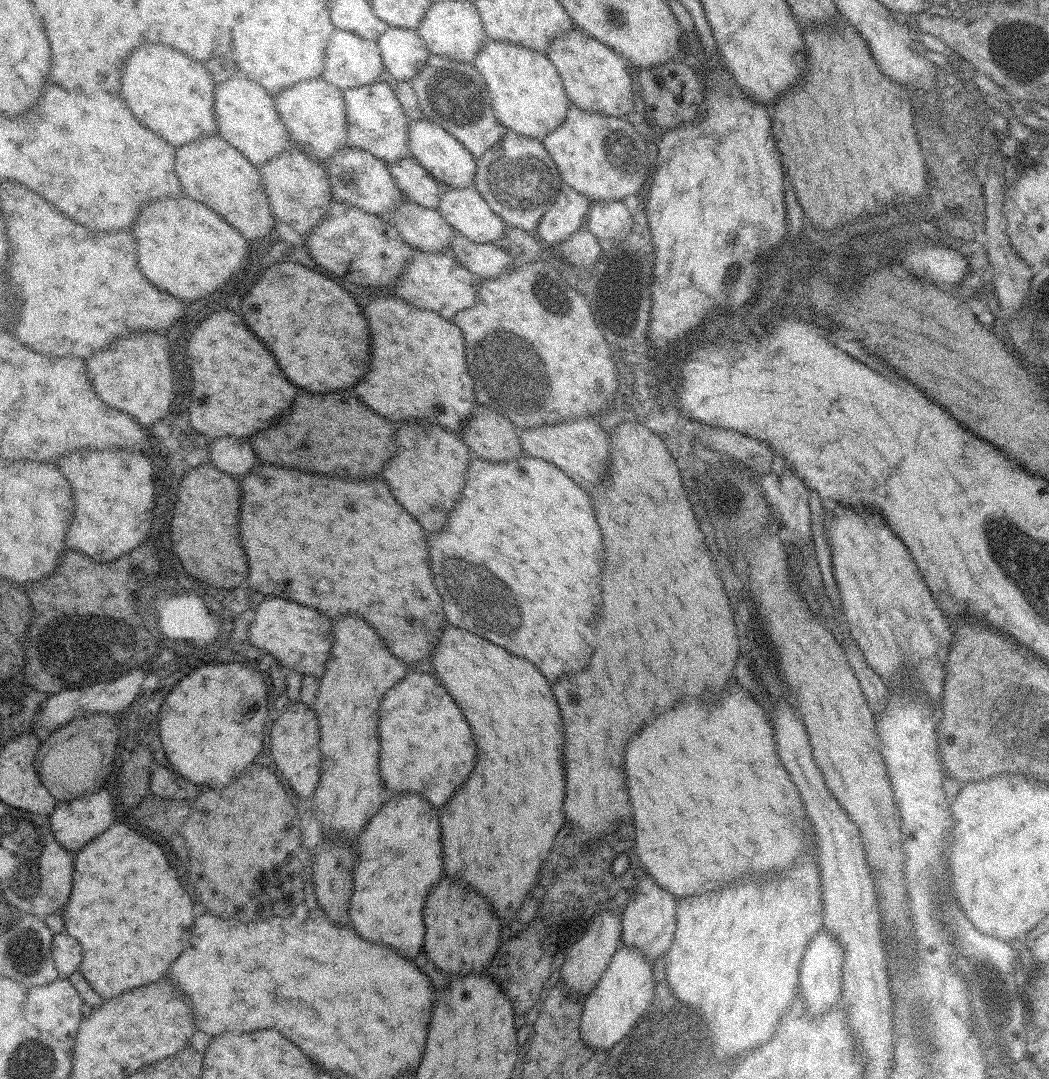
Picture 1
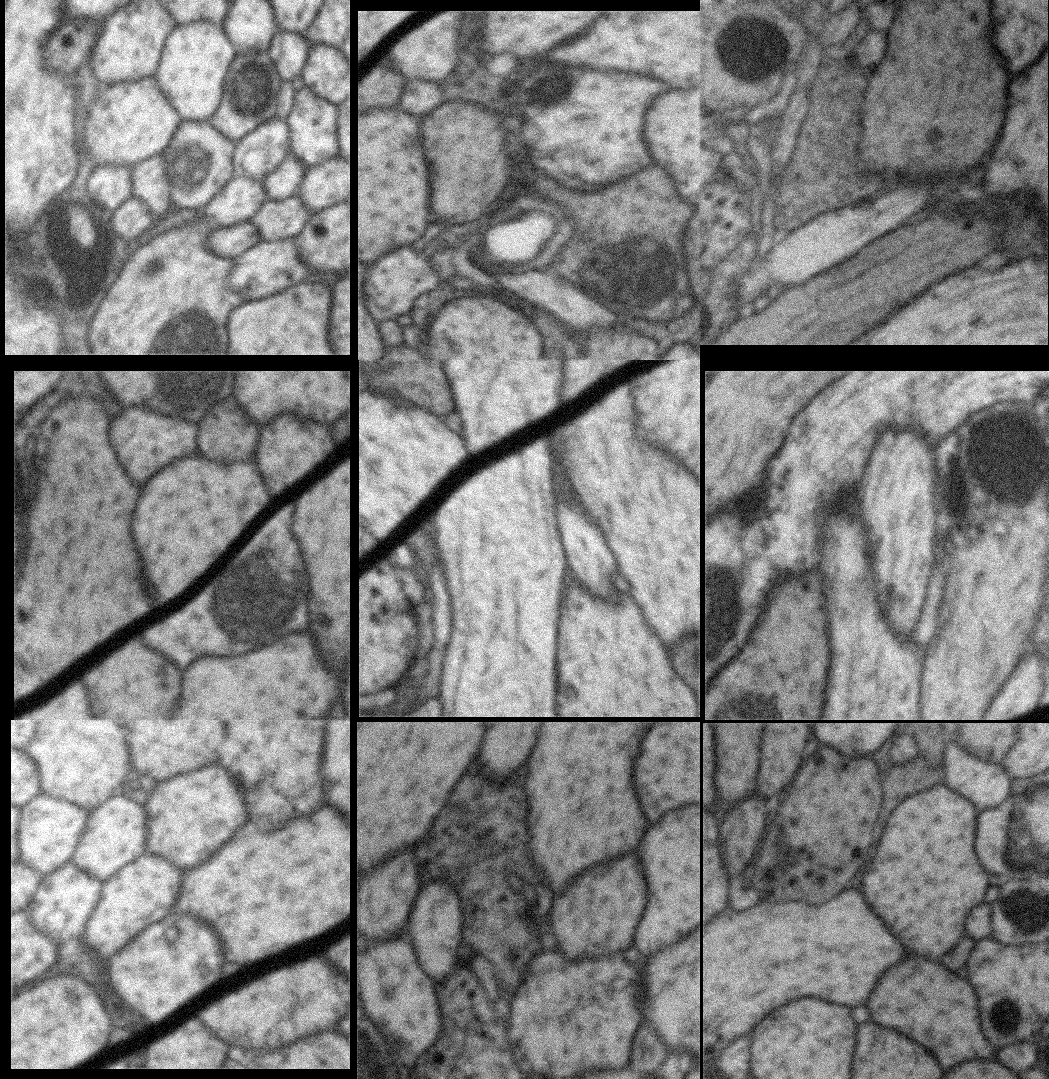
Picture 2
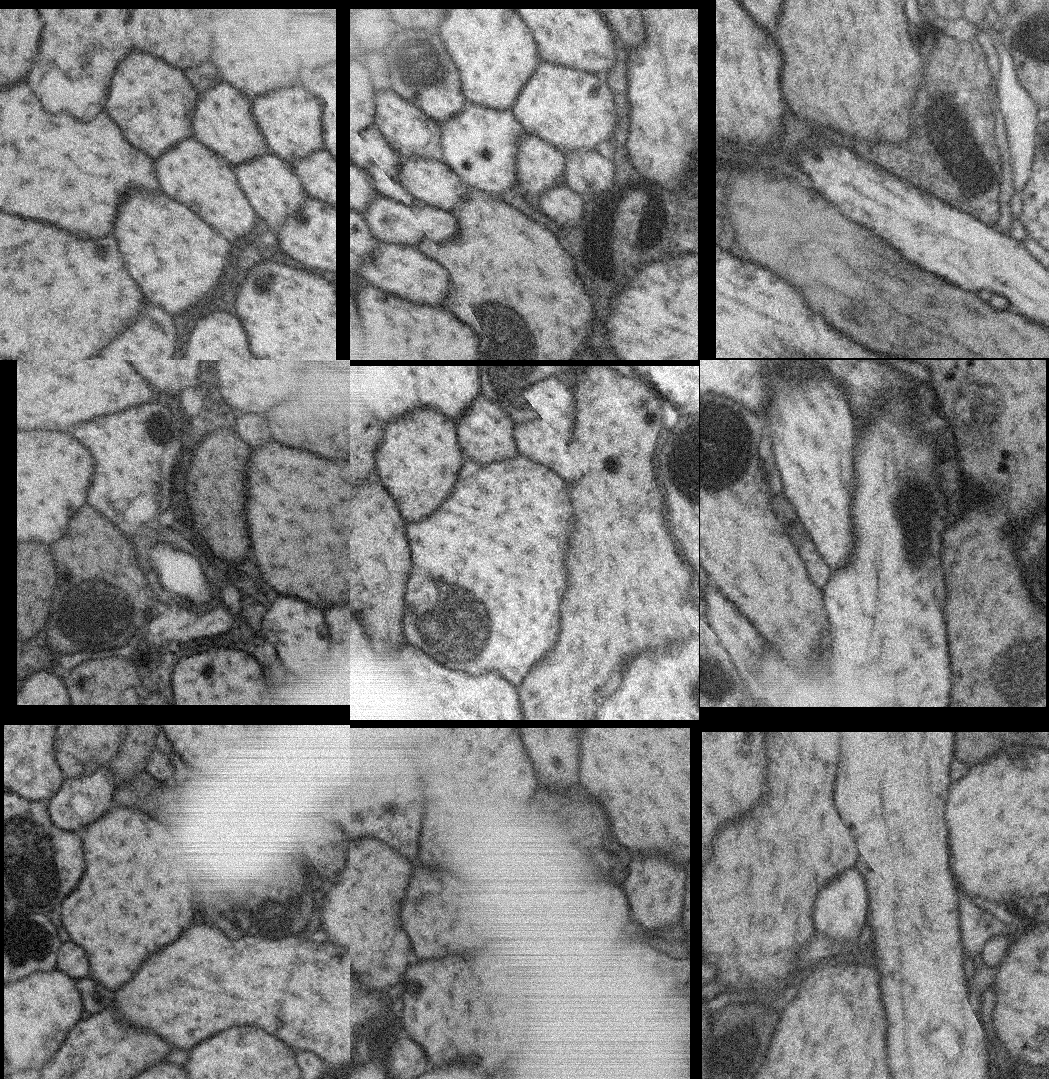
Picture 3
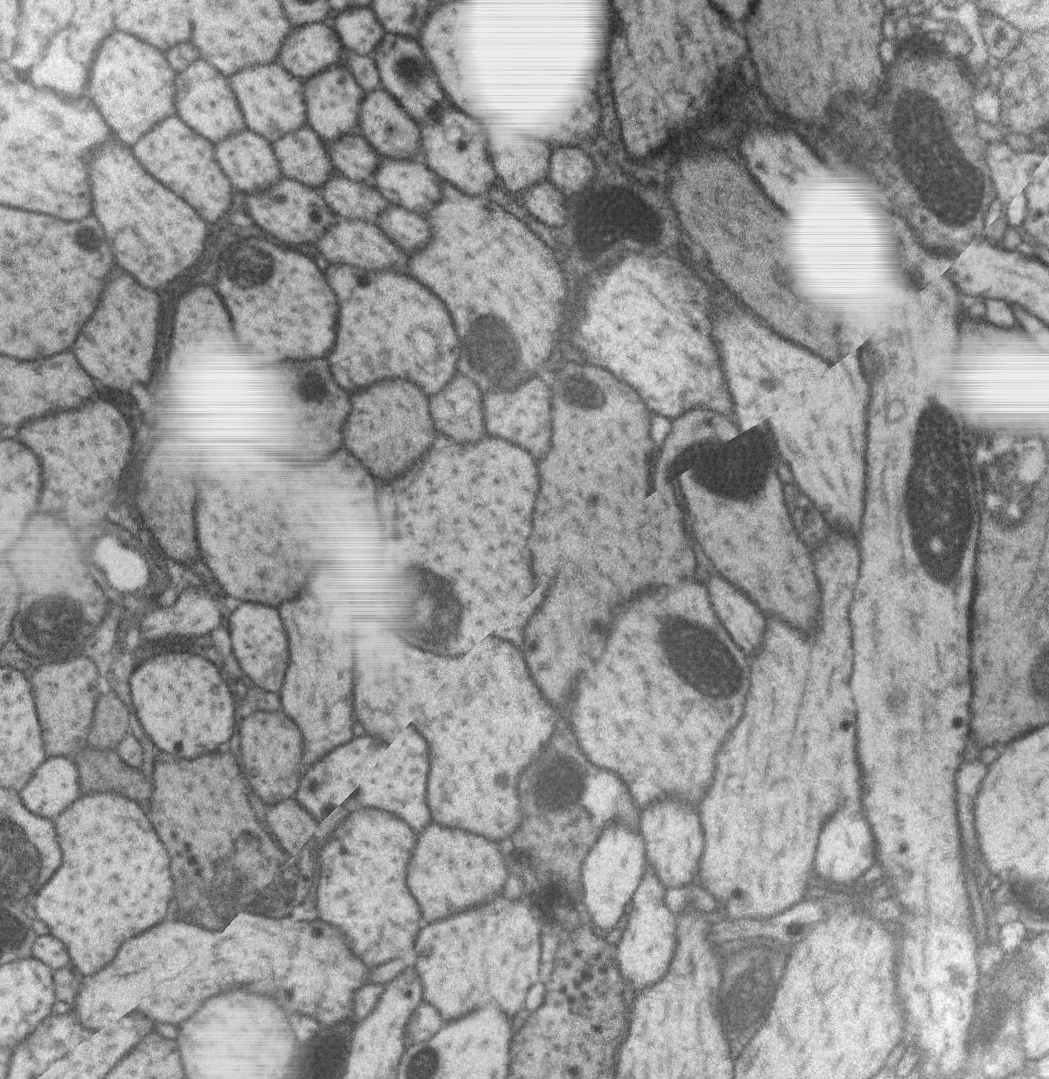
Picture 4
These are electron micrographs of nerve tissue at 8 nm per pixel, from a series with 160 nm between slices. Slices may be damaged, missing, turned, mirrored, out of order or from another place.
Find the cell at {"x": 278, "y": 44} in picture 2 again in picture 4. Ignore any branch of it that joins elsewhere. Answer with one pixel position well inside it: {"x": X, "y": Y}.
{"x": 362, "y": 32}

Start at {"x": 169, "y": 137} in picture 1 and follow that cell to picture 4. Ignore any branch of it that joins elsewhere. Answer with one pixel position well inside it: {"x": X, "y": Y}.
{"x": 132, "y": 84}

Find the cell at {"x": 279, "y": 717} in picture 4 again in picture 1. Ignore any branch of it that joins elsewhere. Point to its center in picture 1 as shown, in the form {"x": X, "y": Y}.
{"x": 294, "y": 732}

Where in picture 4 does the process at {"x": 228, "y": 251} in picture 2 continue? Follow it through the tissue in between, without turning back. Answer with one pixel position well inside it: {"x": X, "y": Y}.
{"x": 410, "y": 232}

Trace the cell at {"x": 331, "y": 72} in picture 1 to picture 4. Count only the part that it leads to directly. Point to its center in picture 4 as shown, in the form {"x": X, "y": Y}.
{"x": 310, "y": 50}

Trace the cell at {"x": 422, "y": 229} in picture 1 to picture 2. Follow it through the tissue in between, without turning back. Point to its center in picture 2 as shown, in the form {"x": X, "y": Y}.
{"x": 276, "y": 220}

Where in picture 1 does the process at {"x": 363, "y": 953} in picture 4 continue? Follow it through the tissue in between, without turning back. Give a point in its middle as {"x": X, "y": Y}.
{"x": 401, "y": 860}

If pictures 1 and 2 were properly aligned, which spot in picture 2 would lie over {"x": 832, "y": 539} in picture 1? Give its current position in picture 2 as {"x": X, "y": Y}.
{"x": 911, "y": 516}

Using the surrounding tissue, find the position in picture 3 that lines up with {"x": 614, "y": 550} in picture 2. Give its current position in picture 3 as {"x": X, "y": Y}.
{"x": 810, "y": 948}

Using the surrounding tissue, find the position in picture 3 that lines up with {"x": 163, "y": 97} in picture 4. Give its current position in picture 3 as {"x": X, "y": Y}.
{"x": 169, "y": 108}

